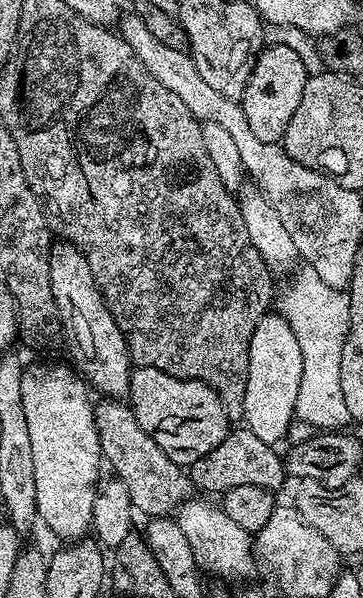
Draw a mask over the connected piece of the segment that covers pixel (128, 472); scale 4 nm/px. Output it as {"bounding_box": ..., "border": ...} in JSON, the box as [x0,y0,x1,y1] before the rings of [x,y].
{"bounding_box":[95,398,194,518],"border":[[[104,398],[95,405],[96,426],[98,432],[98,442],[101,446],[103,459],[113,468],[115,479],[120,480],[130,490],[130,502],[137,513],[145,512],[145,517],[155,518],[158,516],[168,516],[177,506],[189,499],[194,485],[189,473],[183,467],[170,458],[138,426],[138,418],[134,418],[131,407],[120,398]]]}

